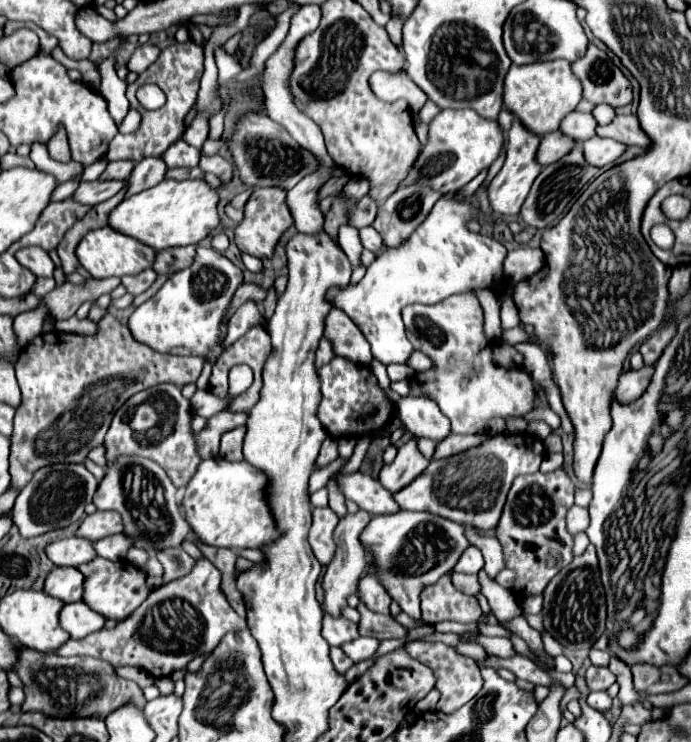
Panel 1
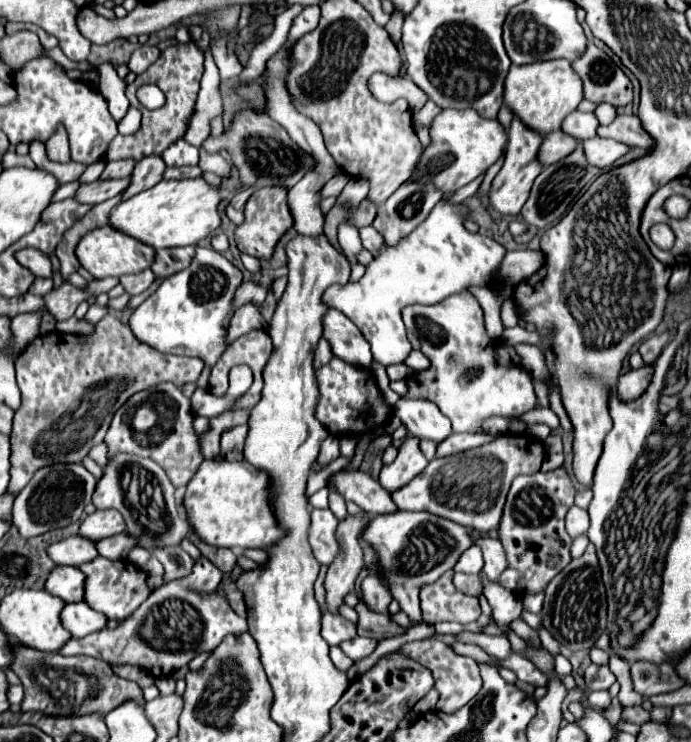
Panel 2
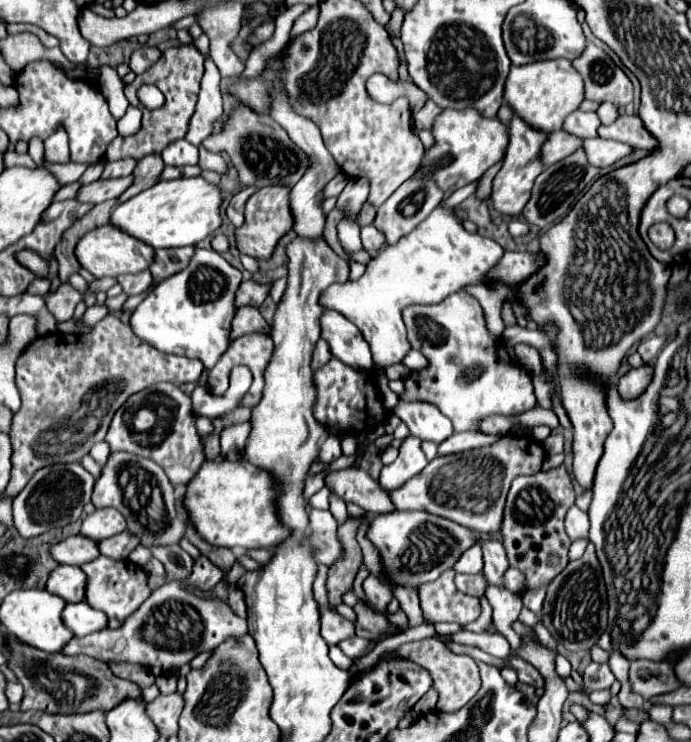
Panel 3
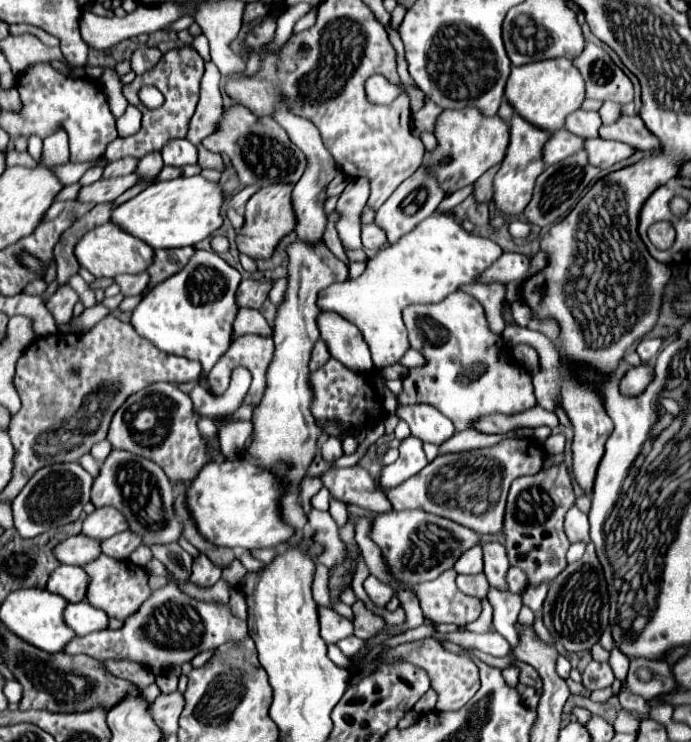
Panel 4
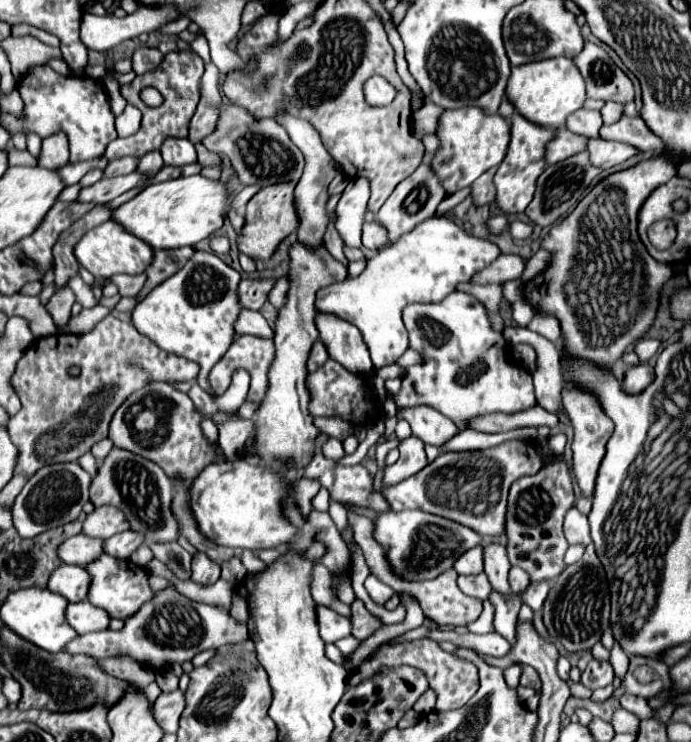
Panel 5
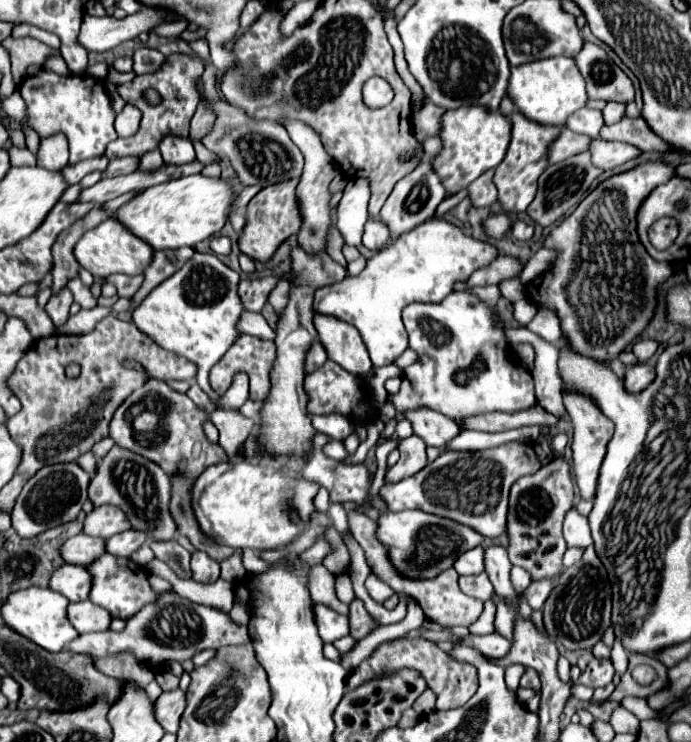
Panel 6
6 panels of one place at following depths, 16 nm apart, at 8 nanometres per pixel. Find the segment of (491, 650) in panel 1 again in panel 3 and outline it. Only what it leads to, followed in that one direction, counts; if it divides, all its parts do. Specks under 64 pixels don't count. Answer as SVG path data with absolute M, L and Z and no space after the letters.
M456 632L456 634L448 634L452 642L456 644L464 644L464 646L476 646L480 648L482 652L488 652L492 656L498 656L498 658L506 658L512 648L508 644L508 640L502 636L502 634L490 634L490 632L484 632L484 634L474 634L474 632Z

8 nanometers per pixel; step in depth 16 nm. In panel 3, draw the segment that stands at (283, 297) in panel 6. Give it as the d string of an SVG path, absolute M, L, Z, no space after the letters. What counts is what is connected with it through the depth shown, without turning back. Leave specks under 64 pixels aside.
M287 277L279 278L272 283L270 295L276 305L278 305L279 302L281 301L282 296L286 290L286 287L287 287Z

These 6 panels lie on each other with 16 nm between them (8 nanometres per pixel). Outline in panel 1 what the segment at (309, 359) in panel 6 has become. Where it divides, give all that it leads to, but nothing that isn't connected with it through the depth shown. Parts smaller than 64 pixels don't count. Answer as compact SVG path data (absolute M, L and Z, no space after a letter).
M322 338L322 340L320 340L320 344L318 344L318 350L316 350L316 368L320 368L320 366L328 364L332 358L334 358L332 344L330 344L326 338Z

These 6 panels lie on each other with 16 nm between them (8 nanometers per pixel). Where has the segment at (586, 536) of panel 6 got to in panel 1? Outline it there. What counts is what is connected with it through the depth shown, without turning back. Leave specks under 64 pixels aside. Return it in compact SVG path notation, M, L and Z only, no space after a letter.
M572 506L568 510L568 516L566 516L566 528L572 536L580 534L580 532L586 532L590 524L590 518L588 518L588 510L586 508L580 508L580 506Z

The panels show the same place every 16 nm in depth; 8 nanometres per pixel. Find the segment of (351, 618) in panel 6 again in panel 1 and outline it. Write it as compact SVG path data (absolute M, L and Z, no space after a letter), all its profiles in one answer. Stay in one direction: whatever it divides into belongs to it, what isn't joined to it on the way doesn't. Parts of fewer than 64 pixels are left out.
M358 604L356 608L360 612L360 636L372 636L378 640L386 640L386 638L402 638L406 636L406 628L400 626L390 614L376 614L372 610L366 608L366 604Z

